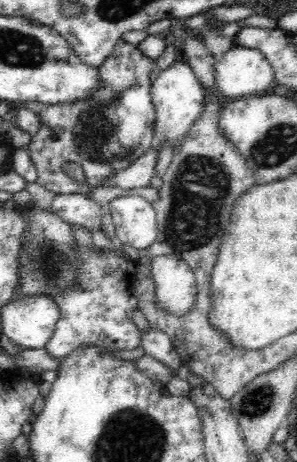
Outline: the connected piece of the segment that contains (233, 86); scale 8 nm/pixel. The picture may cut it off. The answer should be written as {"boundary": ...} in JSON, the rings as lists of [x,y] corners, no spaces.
{"boundary":[[[235,43],[216,59],[214,89],[225,103],[245,97],[265,95],[271,84],[275,84],[274,68],[260,50],[245,48]]]}

